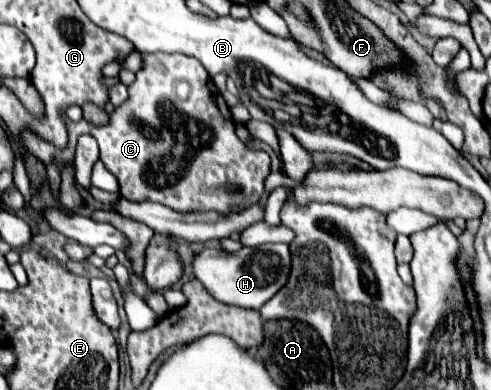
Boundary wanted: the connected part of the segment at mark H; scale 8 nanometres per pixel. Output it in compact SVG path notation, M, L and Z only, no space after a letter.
M263 243L259 247L243 247L237 253L225 253L219 249L203 249L193 261L195 277L205 283L215 299L227 305L261 309L283 287L291 273L291 253L285 243Z

